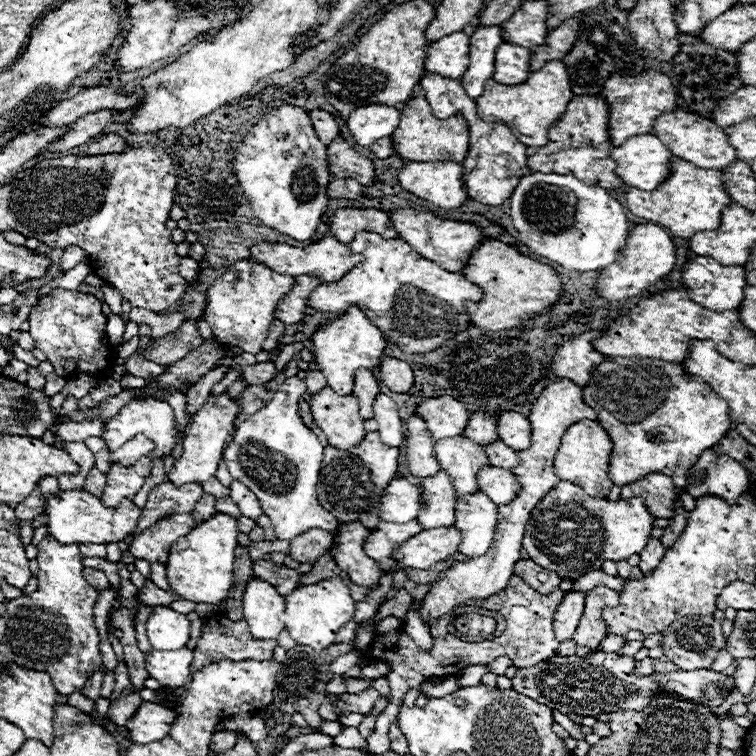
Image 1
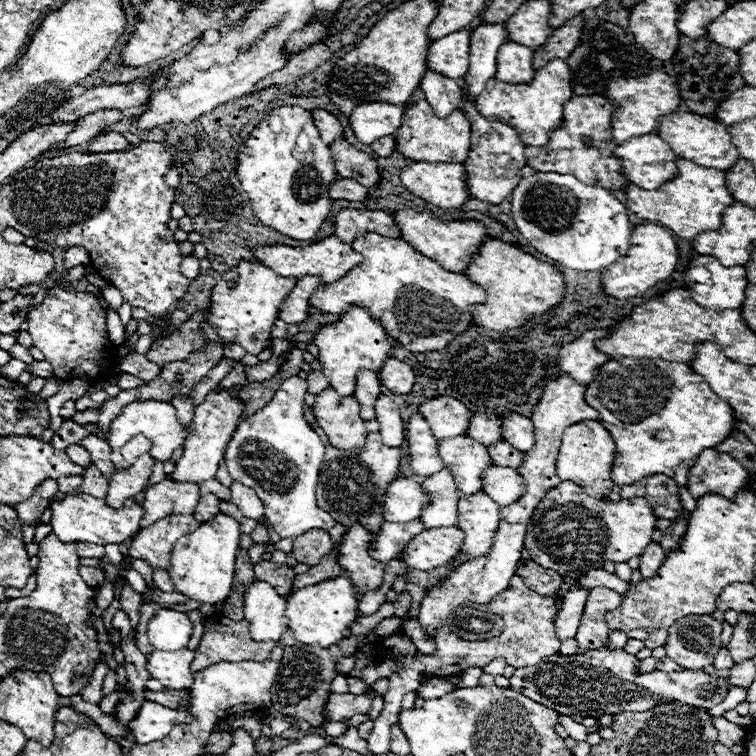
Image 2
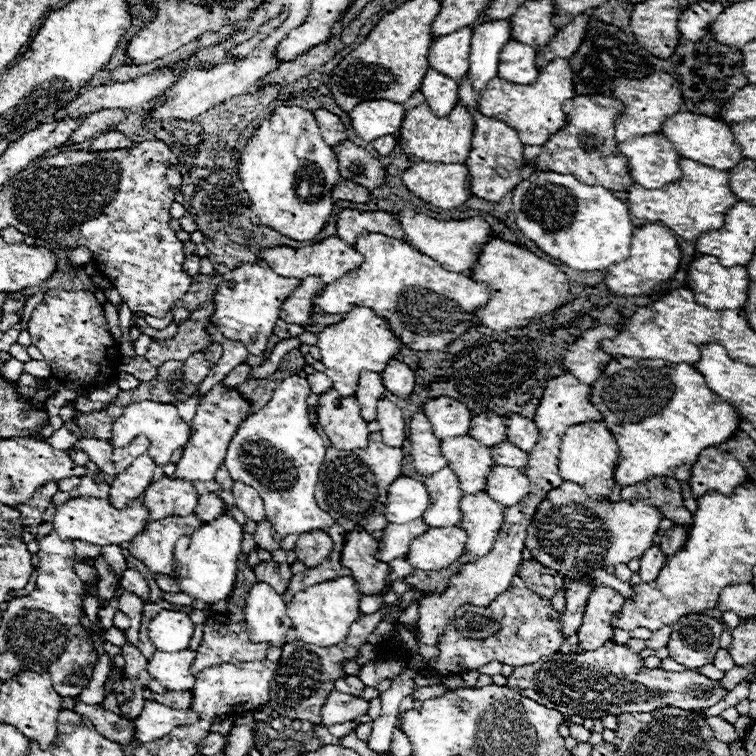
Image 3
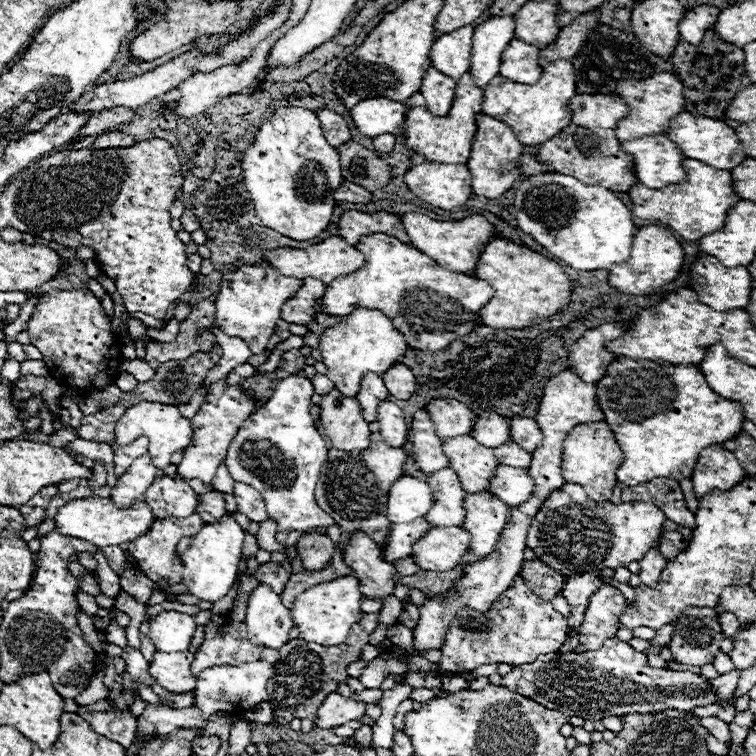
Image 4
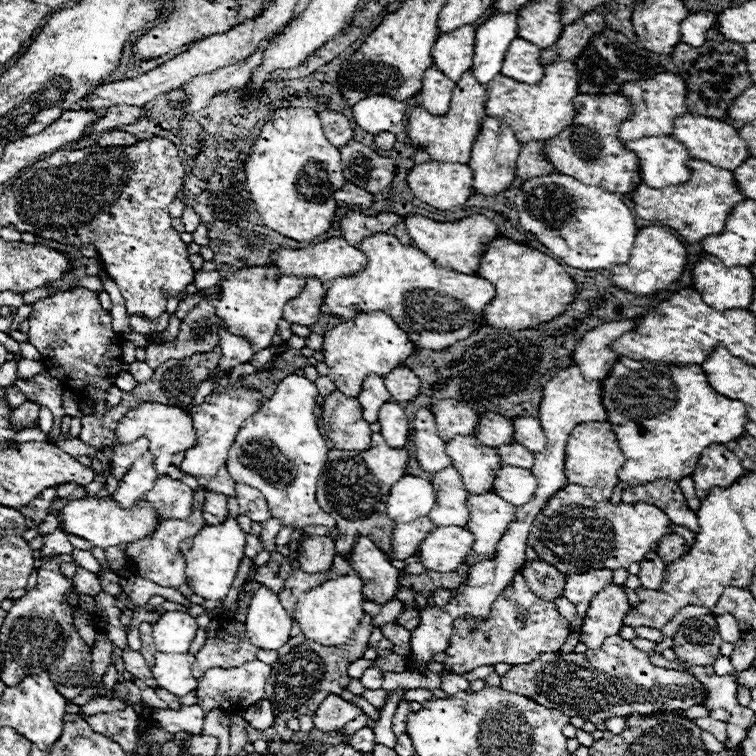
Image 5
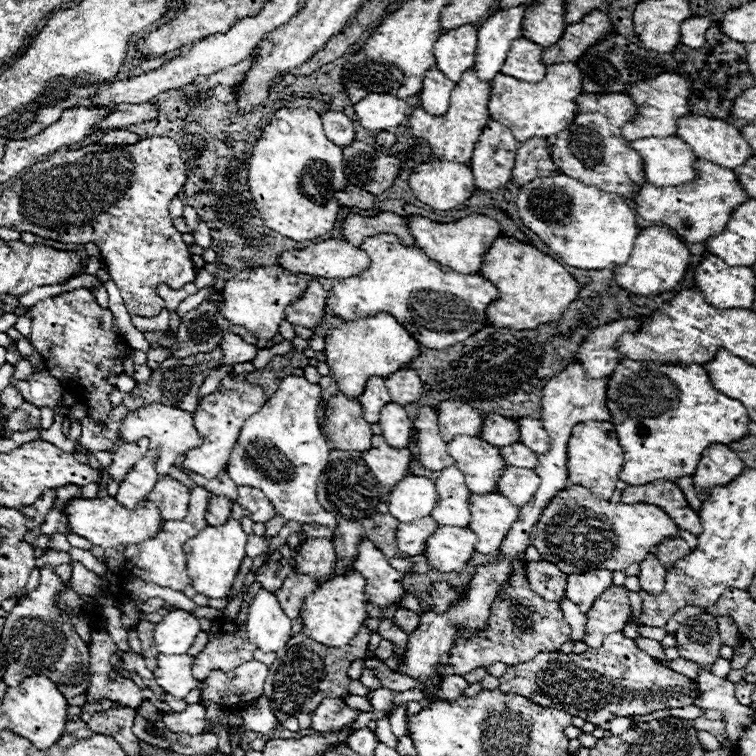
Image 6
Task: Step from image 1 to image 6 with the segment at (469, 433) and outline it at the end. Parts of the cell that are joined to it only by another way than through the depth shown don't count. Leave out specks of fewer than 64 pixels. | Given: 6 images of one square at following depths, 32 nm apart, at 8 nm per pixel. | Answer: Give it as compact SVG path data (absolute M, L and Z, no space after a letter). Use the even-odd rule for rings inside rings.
M484 416L484 428L482 428L482 436L478 436L482 440L486 440L492 446L510 446L516 444L520 438L518 432L518 424L516 420L504 418L504 416Z

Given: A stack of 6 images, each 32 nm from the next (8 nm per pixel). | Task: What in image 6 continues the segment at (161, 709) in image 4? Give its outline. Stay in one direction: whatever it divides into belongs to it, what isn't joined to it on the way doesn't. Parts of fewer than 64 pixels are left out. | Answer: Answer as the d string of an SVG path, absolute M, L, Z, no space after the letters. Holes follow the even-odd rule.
M190 704L184 712L164 714L164 724L172 732L202 734L206 730L206 708L202 704Z

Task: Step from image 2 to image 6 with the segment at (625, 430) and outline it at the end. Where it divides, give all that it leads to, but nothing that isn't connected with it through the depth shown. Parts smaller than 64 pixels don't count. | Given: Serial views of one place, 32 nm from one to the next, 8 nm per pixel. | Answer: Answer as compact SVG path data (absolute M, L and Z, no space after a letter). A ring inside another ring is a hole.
M622 358L608 384L608 408L614 414L614 428L624 448L624 468L620 480L632 486L648 484L654 480L678 480L680 476L692 476L702 452L712 444L740 442L748 434L746 408L718 392L708 372L698 364L674 366L674 364L638 364L636 360Z

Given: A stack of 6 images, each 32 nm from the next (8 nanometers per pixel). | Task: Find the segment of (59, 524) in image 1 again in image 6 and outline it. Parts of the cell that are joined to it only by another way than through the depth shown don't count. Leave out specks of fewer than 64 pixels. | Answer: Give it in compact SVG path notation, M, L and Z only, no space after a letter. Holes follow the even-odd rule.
M106 496L106 498L76 498L72 504L66 506L66 516L68 516L68 526L74 534L90 540L96 546L102 548L116 548L116 546L128 546L128 544L138 544L144 540L154 538L160 528L162 528L162 516L156 508L156 504L144 500L138 504L136 510L126 510L116 498Z

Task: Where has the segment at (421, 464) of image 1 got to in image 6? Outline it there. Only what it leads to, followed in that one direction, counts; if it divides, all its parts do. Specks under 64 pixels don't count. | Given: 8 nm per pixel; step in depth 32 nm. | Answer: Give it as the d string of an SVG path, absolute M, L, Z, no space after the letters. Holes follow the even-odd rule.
M422 406L418 410L418 416L414 420L414 428L416 428L416 442L418 442L418 456L420 462L432 470L432 472L440 472L448 466L454 466L454 458L448 454L448 446L440 436L438 430L438 412L436 408L430 406Z

